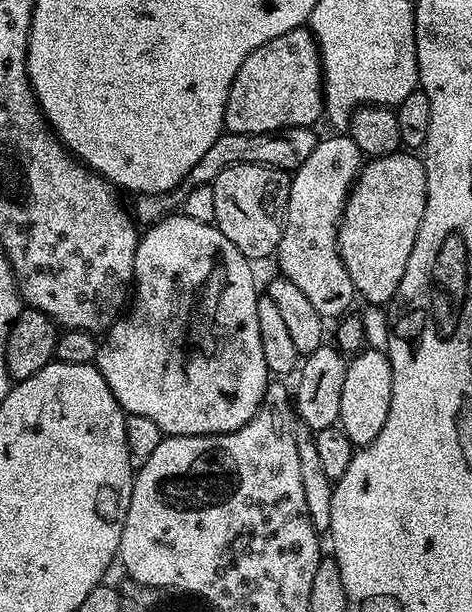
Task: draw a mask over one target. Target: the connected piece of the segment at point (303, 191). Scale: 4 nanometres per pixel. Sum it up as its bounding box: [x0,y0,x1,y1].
[277,135,365,319]

